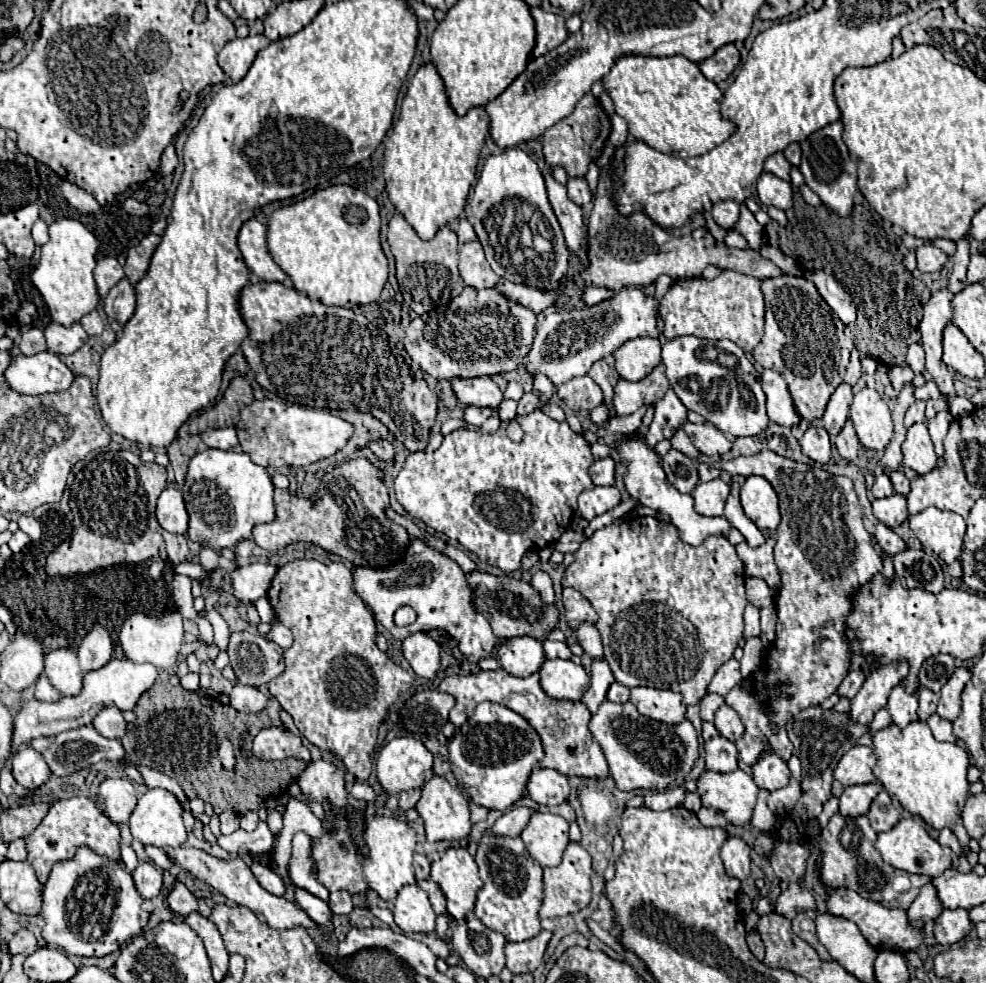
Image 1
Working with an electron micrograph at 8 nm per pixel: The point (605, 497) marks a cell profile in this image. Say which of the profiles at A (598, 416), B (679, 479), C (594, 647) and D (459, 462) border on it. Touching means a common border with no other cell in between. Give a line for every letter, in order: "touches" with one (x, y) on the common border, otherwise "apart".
A: apart
B: apart
C: apart
D: touches (577, 498)

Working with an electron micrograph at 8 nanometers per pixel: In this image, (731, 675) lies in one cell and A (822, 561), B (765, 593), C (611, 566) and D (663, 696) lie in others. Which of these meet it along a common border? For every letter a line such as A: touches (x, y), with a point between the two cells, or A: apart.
A: touches (732, 689)
B: apart
C: touches (715, 672)
D: apart

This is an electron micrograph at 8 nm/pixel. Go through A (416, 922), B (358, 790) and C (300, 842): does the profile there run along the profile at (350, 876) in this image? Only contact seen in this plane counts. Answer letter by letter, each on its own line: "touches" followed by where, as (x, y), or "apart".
A: touches (400, 889)
B: apart
C: touches (316, 868)

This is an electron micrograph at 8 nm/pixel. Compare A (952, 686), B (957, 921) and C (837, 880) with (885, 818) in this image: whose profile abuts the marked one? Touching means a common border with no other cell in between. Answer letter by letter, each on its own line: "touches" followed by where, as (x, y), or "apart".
A: apart
B: apart
C: touches (870, 824)

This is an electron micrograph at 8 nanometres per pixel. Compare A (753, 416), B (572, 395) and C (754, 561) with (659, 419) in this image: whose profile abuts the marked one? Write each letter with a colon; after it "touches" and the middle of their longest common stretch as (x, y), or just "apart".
A: touches (679, 398)
B: apart
C: apart

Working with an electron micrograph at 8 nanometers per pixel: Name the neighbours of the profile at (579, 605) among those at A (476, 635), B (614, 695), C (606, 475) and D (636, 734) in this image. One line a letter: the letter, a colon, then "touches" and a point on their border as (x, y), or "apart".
A: apart
B: apart
C: apart
D: apart

